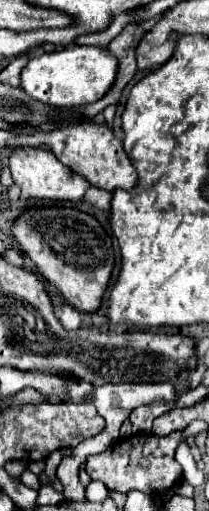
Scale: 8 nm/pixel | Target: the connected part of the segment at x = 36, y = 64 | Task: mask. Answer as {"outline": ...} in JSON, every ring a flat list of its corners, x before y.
{"outline":[[70,45,64,51,52,51,52,53,44,53,42,57,34,57,22,71,22,89,30,97,42,103,50,103,56,107,78,107,78,105,88,105,102,99,108,93,108,89,114,85,116,73,118,73,118,59,110,51,100,47]]}

